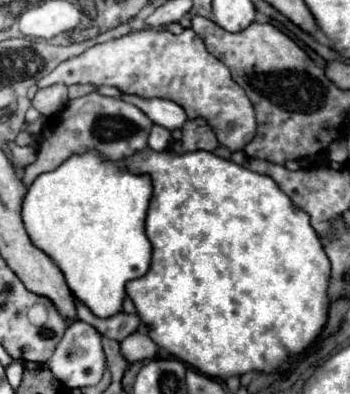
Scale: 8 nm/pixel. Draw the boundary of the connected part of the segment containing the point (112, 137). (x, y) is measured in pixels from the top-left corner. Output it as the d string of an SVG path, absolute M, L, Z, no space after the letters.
M91 92L87 96L71 100L67 108L63 108L59 114L51 116L45 122L37 160L31 166L27 166L19 174L19 178L25 186L29 186L37 178L37 174L57 168L65 158L69 158L73 152L79 152L81 148L97 148L113 160L119 158L127 160L147 148L147 138L151 134L151 128L153 128L153 120L145 116L137 106Z

